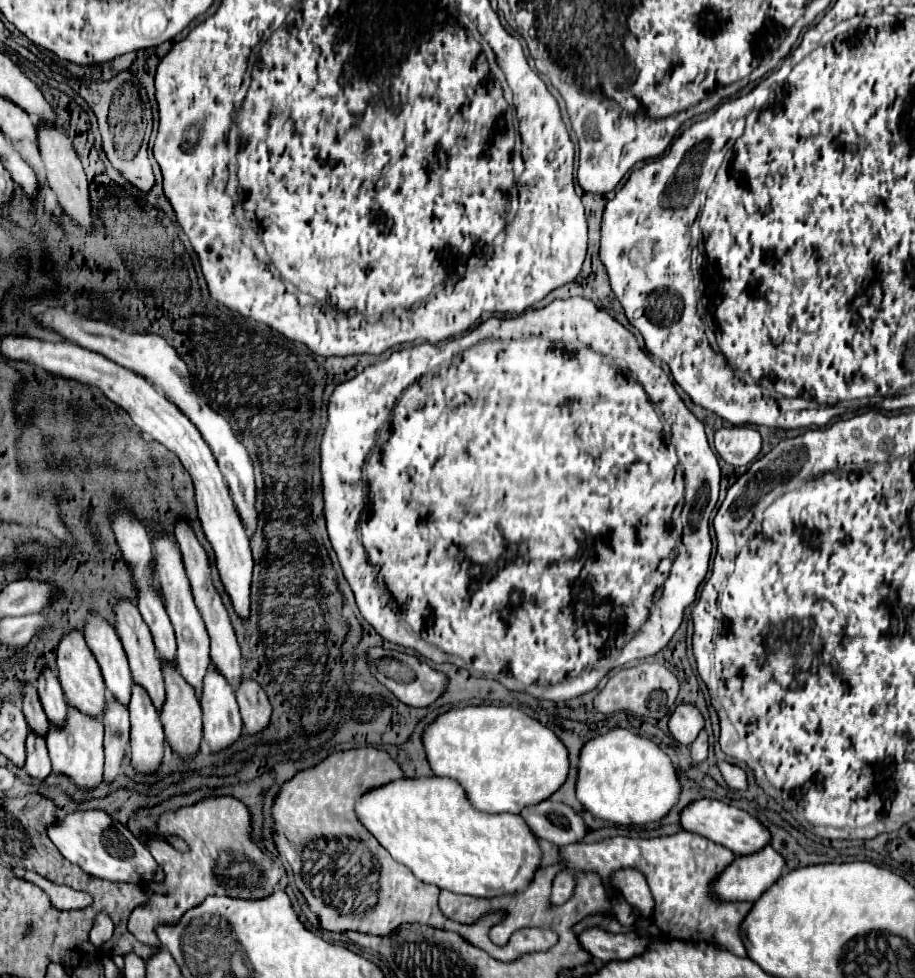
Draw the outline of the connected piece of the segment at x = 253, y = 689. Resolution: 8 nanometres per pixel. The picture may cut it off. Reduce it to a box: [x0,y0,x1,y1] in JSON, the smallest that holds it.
[236,678,272,734]

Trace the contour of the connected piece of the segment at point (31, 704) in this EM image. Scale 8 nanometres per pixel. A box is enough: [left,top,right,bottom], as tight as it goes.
[22,684,50,738]

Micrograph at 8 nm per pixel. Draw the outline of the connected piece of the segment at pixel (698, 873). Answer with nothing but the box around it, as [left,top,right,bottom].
[550,832,752,956]

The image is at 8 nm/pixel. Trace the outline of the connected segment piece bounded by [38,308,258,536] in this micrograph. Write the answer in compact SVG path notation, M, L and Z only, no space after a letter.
M62 308L46 310L38 316L38 320L42 324L50 326L54 332L58 332L64 340L70 340L82 348L104 354L106 358L114 360L116 364L142 374L182 410L190 418L190 422L200 430L200 434L208 442L208 446L212 448L218 468L230 486L230 494L232 494L234 506L240 514L240 520L242 520L248 536L254 536L256 524L258 524L258 510L256 510L256 484L254 484L252 458L246 452L246 448L242 446L242 442L236 438L230 422L226 422L226 418L222 414L218 414L216 410L210 410L210 406L206 402L202 402L202 398L196 396L192 382L190 382L190 370L188 370L186 362L182 362L182 358L178 358L178 352L158 334L128 334L106 322L82 318L80 314L68 314Z

